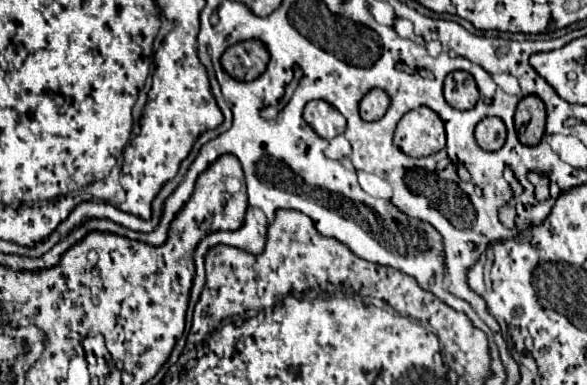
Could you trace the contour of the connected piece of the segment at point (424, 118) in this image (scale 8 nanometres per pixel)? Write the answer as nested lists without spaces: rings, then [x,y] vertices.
[[[419,106],[399,120],[393,140],[409,156],[431,156],[445,146],[445,126],[437,112]]]

